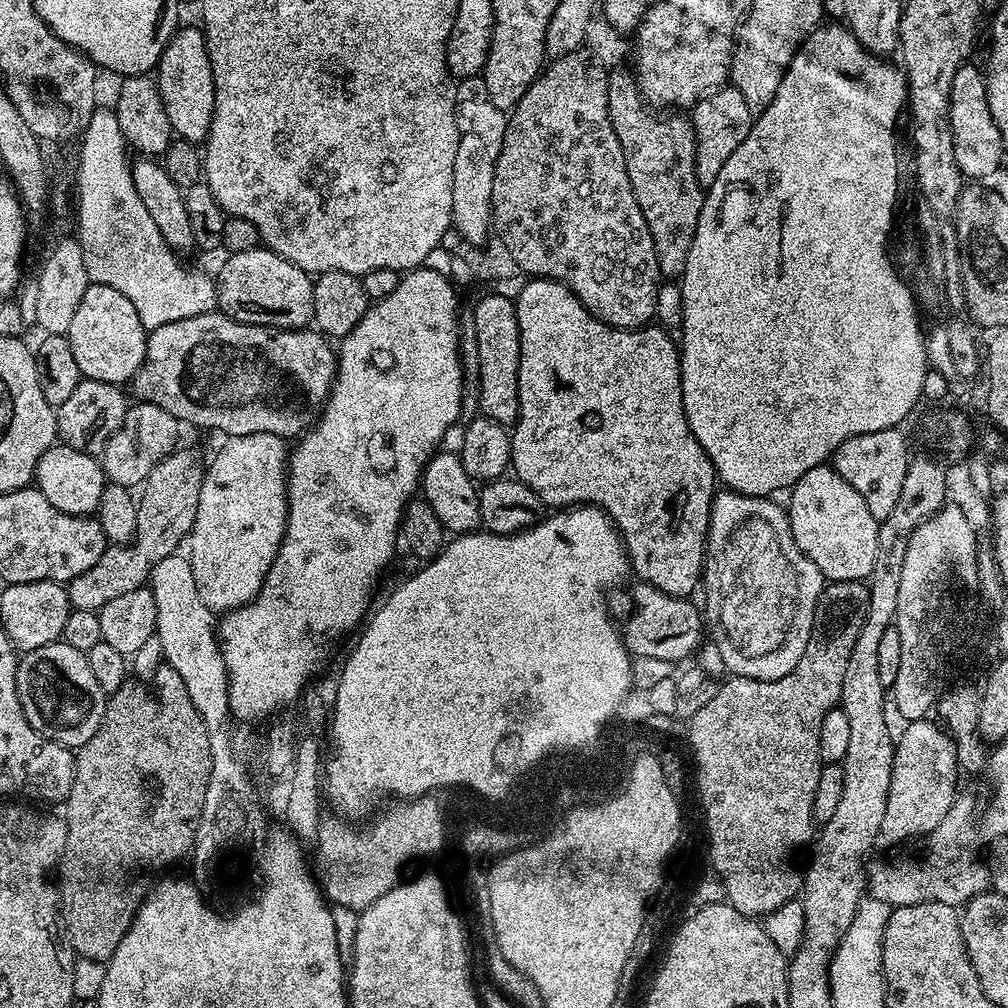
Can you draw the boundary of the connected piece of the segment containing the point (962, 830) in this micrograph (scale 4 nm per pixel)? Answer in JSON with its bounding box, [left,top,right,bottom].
[866,794,991,908]

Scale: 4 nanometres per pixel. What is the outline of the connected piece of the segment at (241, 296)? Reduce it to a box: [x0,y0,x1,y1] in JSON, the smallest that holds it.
[216,246,314,330]

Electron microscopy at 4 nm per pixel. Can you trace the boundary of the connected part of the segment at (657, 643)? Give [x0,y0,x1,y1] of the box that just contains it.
[622,582,706,664]

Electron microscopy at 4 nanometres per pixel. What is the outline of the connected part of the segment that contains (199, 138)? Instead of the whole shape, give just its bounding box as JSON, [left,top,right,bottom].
[154,27,213,145]

